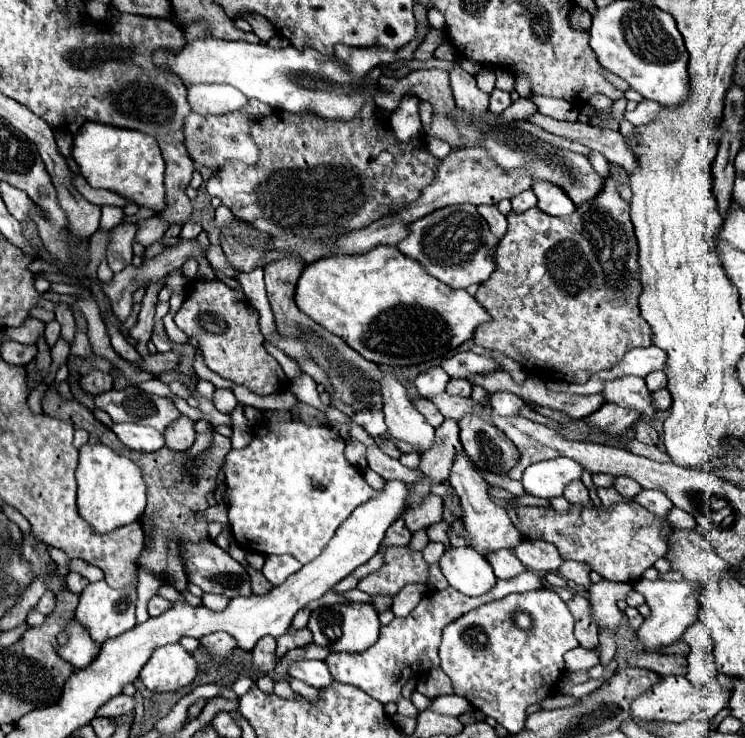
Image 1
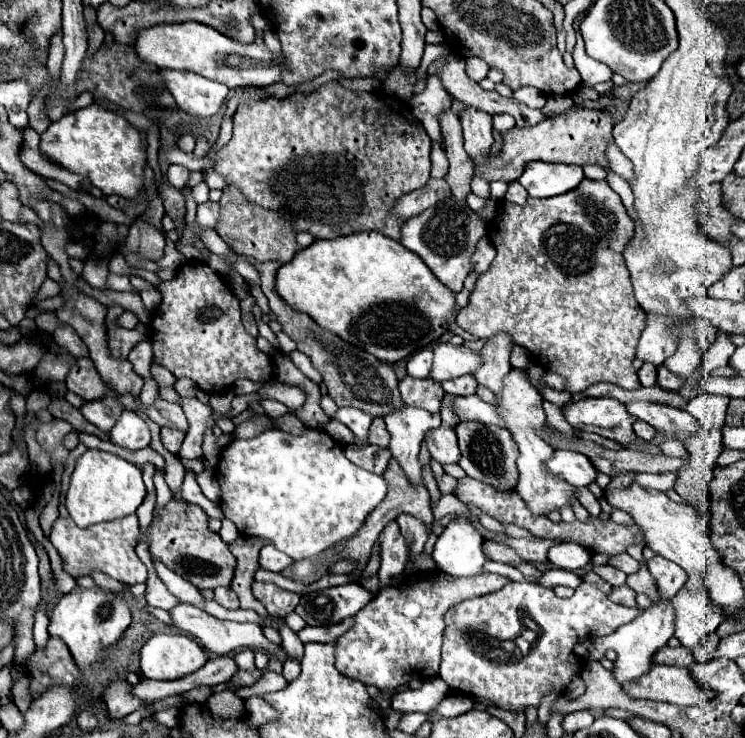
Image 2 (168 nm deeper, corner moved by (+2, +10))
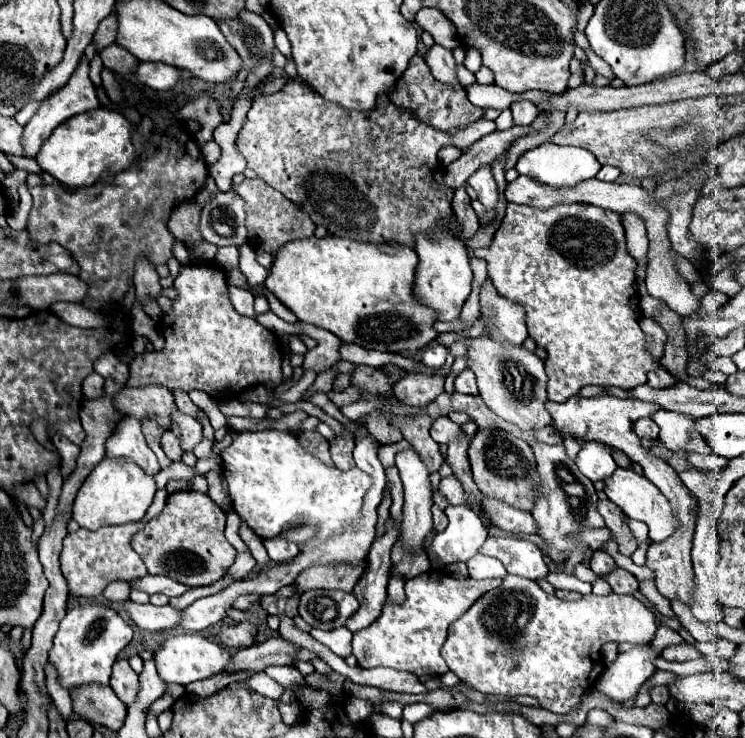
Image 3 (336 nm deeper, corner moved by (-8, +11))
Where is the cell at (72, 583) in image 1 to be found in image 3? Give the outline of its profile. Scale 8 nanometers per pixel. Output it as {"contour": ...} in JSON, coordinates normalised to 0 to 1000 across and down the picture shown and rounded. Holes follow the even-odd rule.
{"contour":[[[148,789],[140,799],[140,810],[145,810],[148,816],[166,816],[172,813],[172,805],[174,805],[174,791],[172,789]]]}

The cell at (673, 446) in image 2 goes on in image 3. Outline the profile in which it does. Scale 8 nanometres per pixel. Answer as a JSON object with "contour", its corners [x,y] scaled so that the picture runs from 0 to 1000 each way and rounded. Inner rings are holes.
{"contour":[[[932,615],[923,621],[923,626],[932,631],[932,634],[940,634],[940,637],[950,637],[950,640],[966,640],[974,634],[977,623],[972,623],[969,618],[961,618],[961,615],[950,615],[950,618],[940,618],[940,615]]]}

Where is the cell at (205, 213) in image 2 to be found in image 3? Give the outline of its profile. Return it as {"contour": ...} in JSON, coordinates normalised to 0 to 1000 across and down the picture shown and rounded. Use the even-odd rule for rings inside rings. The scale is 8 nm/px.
{"contour":[[[298,260],[274,279],[268,314],[290,333],[325,333],[330,328],[328,295],[328,271],[317,260]]]}

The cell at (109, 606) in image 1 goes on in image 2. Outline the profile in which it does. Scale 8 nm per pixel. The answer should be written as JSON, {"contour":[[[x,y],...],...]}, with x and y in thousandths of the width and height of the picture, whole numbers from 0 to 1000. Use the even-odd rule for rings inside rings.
{"contour":[[[105,795],[97,804],[86,806],[81,817],[72,822],[64,858],[78,860],[91,874],[105,904],[123,907],[123,901],[137,890],[137,882],[153,874],[158,863],[164,863],[174,841],[177,841],[174,820],[166,814],[166,809],[137,795],[126,795],[126,798]]]}

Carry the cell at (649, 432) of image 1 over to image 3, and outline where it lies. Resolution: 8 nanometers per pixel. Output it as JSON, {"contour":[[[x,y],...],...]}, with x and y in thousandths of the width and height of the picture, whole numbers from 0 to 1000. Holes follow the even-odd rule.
{"contour":[[[859,566],[854,575],[851,575],[851,585],[859,591],[859,593],[883,593],[883,577],[875,566]]]}

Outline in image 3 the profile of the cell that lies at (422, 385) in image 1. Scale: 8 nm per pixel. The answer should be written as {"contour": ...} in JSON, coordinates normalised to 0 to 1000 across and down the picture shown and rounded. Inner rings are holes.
{"contour":[[[580,463],[580,466],[574,466],[574,469],[569,472],[569,482],[566,482],[566,491],[569,491],[572,496],[583,496],[583,499],[591,499],[591,496],[596,493],[596,488],[599,488],[599,480],[601,480],[599,469]]]}

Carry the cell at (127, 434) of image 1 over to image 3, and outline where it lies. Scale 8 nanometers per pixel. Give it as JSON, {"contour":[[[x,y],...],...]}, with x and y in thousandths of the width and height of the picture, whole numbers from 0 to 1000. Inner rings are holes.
{"contour":[[[166,566],[161,572],[161,580],[142,596],[142,618],[145,621],[166,621],[180,629],[185,629],[199,645],[209,645],[215,640],[215,629],[209,623],[209,615],[199,607],[191,575],[180,566]]]}

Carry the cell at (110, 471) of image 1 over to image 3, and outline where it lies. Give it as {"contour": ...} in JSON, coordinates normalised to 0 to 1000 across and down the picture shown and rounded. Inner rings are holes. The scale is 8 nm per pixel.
{"contour":[[[140,621],[107,659],[97,686],[97,702],[107,710],[107,715],[115,718],[185,707],[193,702],[199,686],[207,678],[207,669],[209,669],[207,648],[193,645],[193,637],[188,631],[169,623]]]}

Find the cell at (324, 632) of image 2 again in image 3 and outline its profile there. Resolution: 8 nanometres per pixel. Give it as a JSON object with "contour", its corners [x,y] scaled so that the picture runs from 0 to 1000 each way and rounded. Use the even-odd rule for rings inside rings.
{"contour":[[[521,702],[515,726],[505,729],[499,734],[499,743],[491,756],[491,770],[483,786],[478,789],[472,805],[486,808],[486,818],[481,829],[464,840],[464,848],[472,856],[481,856],[491,848],[497,848],[513,829],[513,821],[518,816],[518,794],[521,794],[521,770],[523,770],[523,745],[529,734],[534,732],[534,718],[529,713],[529,705]]]}

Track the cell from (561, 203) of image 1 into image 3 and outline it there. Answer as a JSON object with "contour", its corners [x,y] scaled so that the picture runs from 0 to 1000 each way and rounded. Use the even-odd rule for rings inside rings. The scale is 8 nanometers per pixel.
{"contour":[[[741,192],[725,195],[709,206],[703,206],[695,214],[693,230],[698,236],[714,238],[730,249],[741,249],[741,252],[770,252],[781,244],[797,241],[800,233],[805,230],[805,222],[800,220],[800,211],[795,211],[795,206],[784,203],[784,201],[773,201],[773,198],[749,198]]]}

